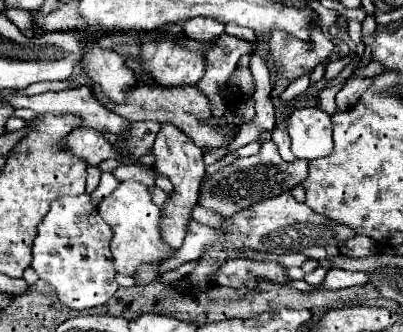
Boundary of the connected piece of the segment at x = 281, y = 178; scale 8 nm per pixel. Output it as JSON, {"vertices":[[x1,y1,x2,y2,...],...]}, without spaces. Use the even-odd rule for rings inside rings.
{"vertices":[[274,142,262,144,262,152,250,158,236,158,232,164,220,168,216,174,208,178,206,184,200,186,198,206,204,206,220,216,232,216,234,212,240,212,244,208,250,208,252,204,278,196,280,192,288,192,296,184,302,184,308,176,308,162,306,160,294,160,292,164,284,162,278,154,278,148]]}

